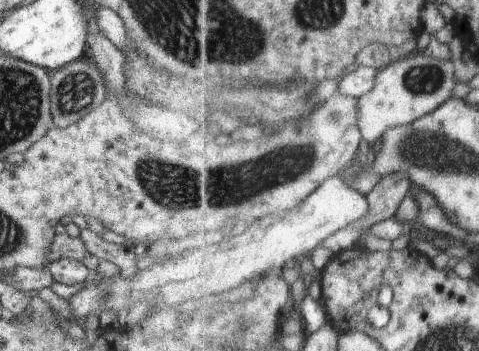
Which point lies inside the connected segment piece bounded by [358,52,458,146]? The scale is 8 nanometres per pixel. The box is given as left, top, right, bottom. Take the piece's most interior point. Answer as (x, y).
(411, 88)

